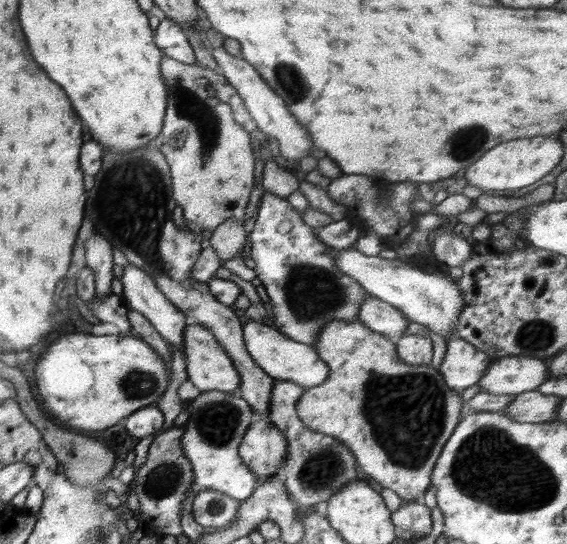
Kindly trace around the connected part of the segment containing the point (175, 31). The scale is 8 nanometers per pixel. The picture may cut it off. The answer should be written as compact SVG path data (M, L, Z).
M162 17L159 26L154 30L154 43L166 57L170 57L169 59L195 64L193 47L176 21Z

